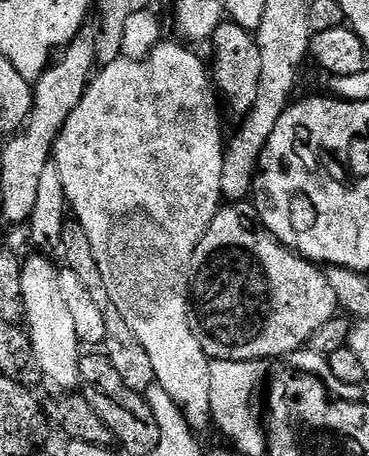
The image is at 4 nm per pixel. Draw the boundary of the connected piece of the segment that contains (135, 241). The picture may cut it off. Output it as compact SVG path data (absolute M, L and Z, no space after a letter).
M169 40L161 41L160 45L154 48L154 52L150 52L148 58L143 58L142 61L130 60L121 56L116 62L105 65L103 69L99 71L93 77L92 81L88 83L86 92L82 96L82 100L78 104L78 108L74 108L74 112L70 112L70 120L66 120L66 124L62 128L62 132L58 136L56 141L56 148L54 151L54 160L58 164L58 170L62 172L62 188L64 189L64 197L67 205L74 213L75 221L82 224L82 228L86 228L86 237L90 239L90 248L94 248L94 260L98 260L98 272L102 272L102 280L106 283L106 292L110 292L110 300L114 300L114 308L118 308L118 312L122 312L122 320L126 320L126 324L130 324L130 328L134 332L134 336L138 336L138 340L142 344L142 348L146 348L146 352L150 355L150 360L154 363L154 376L156 377L155 385L160 386L166 392L170 392L172 399L178 404L180 409L189 422L192 423L193 427L197 431L203 432L204 429L211 427L212 414L210 406L210 366L211 361L208 357L207 352L202 348L202 344L198 344L198 336L192 334L190 328L190 316L188 311L190 309L190 287L192 285L192 261L194 260L194 252L198 248L198 244L202 240L202 236L206 236L206 228L210 228L210 224L214 220L214 216L222 209L222 199L220 193L222 192L222 164L224 163L224 152L226 149L226 136L224 138L224 130L220 127L220 106L216 103L218 99L218 90L214 85L214 79L210 73L209 67L195 54L192 49L187 45L179 46L176 42L168 42Z

